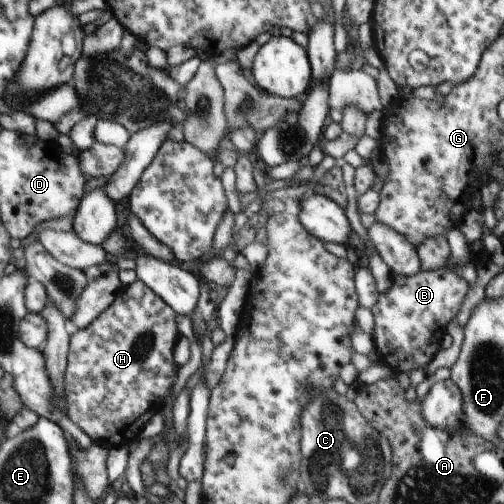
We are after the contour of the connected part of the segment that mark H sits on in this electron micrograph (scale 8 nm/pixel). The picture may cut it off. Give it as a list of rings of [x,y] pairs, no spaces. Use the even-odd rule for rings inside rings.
[[[140,280],[118,290],[110,307],[86,329],[69,337],[65,371],[67,417],[92,443],[110,448],[128,446],[162,408],[170,386],[178,374],[176,343],[180,338],[176,313]]]

